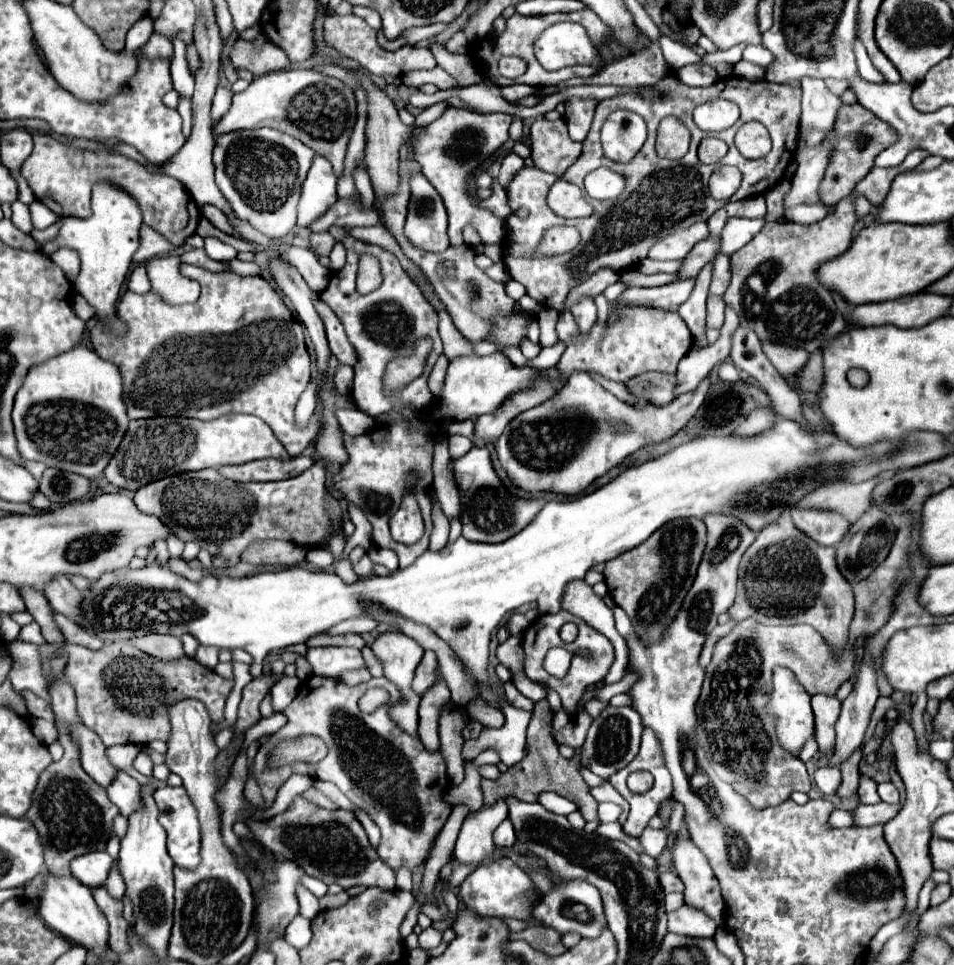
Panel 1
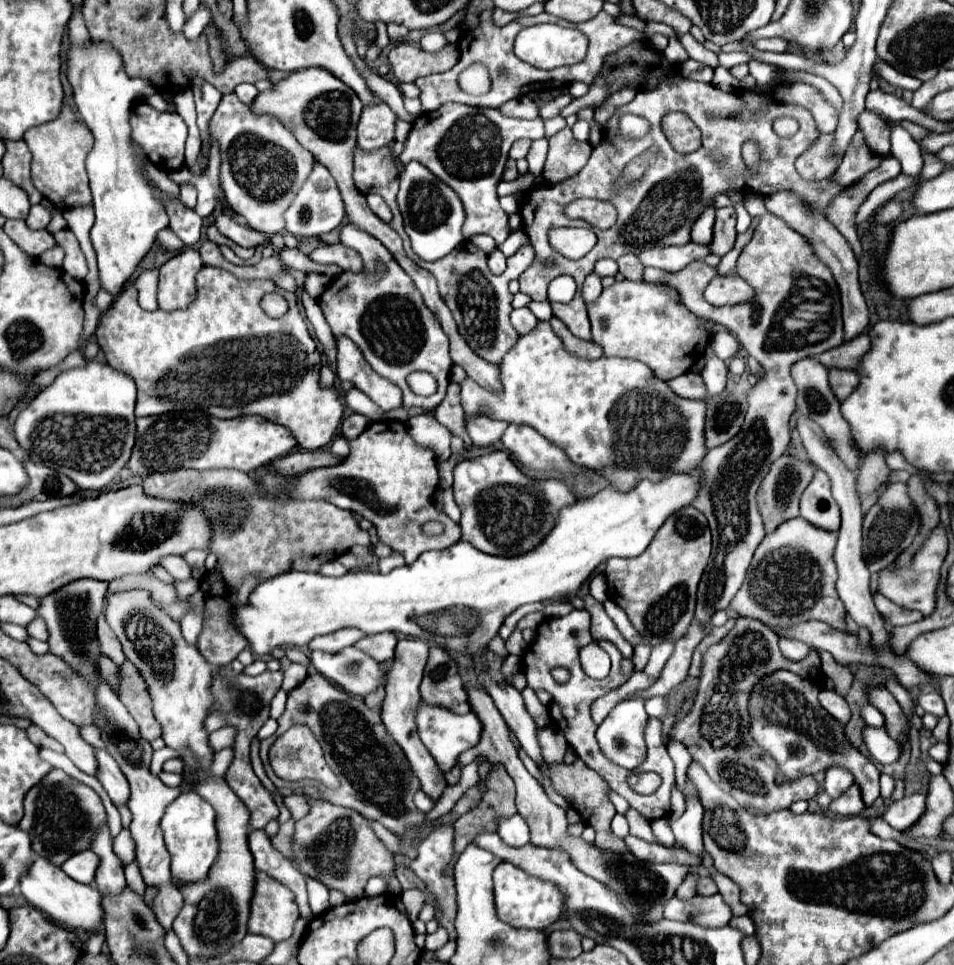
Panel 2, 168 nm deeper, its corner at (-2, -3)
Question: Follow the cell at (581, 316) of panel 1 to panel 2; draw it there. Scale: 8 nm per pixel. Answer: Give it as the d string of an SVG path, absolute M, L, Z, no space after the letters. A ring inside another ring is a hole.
M589 274L585 278L585 284L581 288L581 298L585 302L585 306L591 306L597 302L597 298L601 296L601 278L595 274Z

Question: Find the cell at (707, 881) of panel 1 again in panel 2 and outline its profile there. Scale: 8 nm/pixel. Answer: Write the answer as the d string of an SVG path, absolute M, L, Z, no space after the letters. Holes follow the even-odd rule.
M687 796L687 808L685 814L679 820L671 820L669 826L675 834L675 840L693 856L703 858L705 848L701 840L701 818L703 818L703 806L697 796Z

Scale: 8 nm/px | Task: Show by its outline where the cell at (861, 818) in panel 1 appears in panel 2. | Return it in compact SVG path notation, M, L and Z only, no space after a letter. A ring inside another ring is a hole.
M925 794L903 796L901 800L889 804L889 808L883 814L883 820L895 830L907 830L913 822L917 822L917 816L923 814L923 806Z

